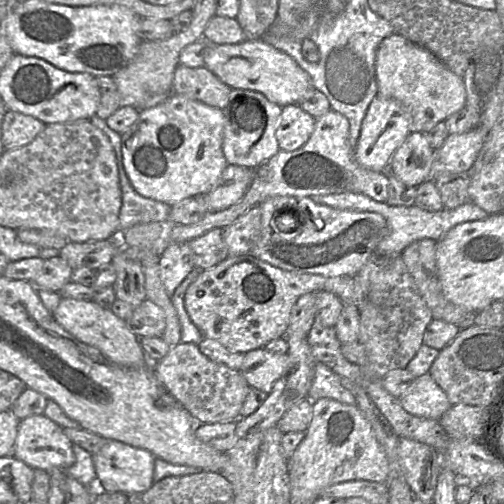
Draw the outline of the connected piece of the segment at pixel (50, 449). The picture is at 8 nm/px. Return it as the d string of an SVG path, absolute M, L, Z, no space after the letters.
M44 414L20 420L13 455L33 469L46 471L68 469L76 460L63 427Z

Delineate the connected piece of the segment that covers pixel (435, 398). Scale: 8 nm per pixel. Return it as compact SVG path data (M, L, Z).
M430 374L416 378L400 397L400 401L408 413L438 421L452 406L446 393Z

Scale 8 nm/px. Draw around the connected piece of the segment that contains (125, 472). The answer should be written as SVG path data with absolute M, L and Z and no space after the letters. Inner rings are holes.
M106 439L103 446L92 454L97 477L97 489L106 492L123 492L142 495L153 485L155 456L149 451L126 443Z

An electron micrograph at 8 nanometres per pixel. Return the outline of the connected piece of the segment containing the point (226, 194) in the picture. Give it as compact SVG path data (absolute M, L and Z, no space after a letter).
M228 164L215 188L204 195L209 212L227 209L241 200L255 178L255 171Z

